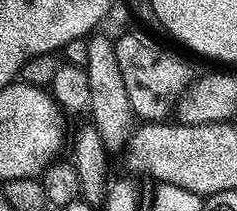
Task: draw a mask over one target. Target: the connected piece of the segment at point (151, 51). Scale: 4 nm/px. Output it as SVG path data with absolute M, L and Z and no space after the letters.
M129 31L114 41L116 63L120 63L120 75L128 91L128 103L132 103L135 118L146 123L160 121L175 112L179 98L190 86L192 74L190 65L182 57L177 57L170 49L165 49L154 37L146 33Z

